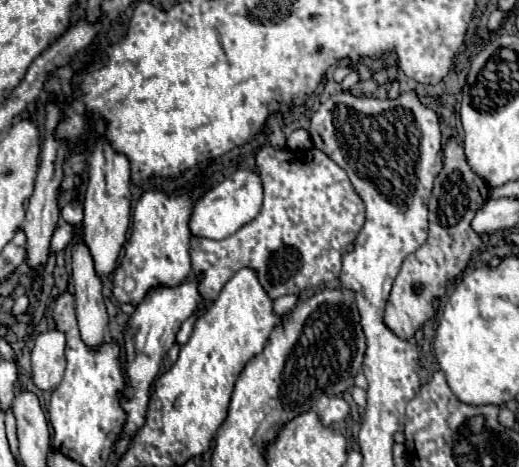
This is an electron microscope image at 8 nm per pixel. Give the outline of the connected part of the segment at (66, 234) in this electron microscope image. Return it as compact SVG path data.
M63 222L61 226L57 226L55 228L55 232L53 232L53 238L51 238L51 248L49 248L49 252L51 252L51 256L53 254L57 254L57 252L61 252L69 242L73 240L73 226L71 224L67 224L67 222Z

